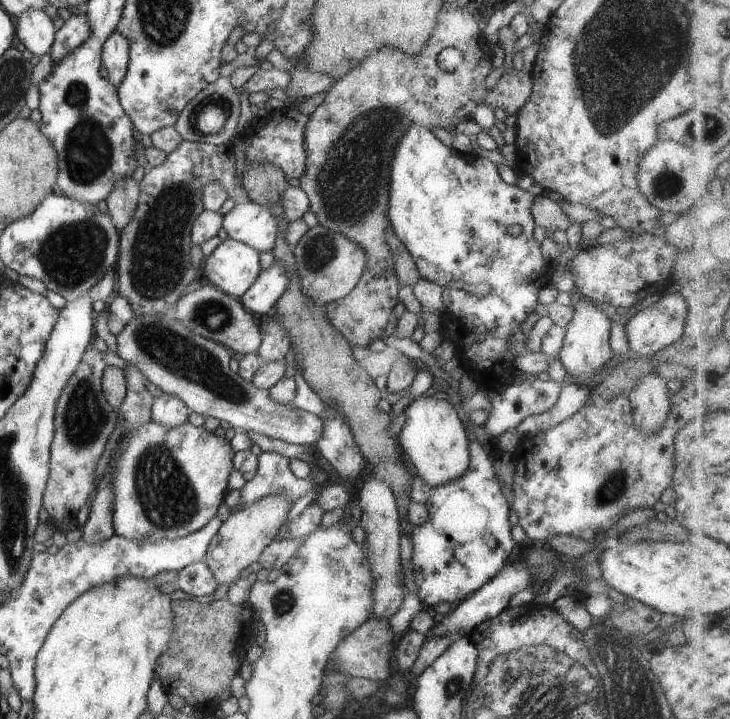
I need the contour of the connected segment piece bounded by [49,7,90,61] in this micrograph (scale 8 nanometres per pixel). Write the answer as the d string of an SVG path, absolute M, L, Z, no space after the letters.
M79 8L80 12L71 14L63 26L54 33L54 42L50 47L50 54L53 61L63 59L71 50L80 46L90 36L90 29L86 10Z

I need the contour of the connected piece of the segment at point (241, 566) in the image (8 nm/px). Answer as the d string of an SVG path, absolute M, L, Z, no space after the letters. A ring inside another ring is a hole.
M285 494L265 495L244 505L241 510L232 512L219 526L219 530L213 534L209 541L205 555L201 561L211 570L211 576L218 585L231 584L235 581L241 570L245 570L249 564L253 564L259 558L259 554L273 540L279 526L287 520L287 512L291 508L291 500Z

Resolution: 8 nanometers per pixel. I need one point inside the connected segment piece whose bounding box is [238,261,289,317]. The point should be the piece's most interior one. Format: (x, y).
(271, 283)

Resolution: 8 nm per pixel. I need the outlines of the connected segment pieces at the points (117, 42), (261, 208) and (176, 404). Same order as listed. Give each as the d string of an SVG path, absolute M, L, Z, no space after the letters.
M116 31L111 32L103 42L100 53L102 66L107 74L106 80L115 88L119 87L128 62L128 43Z
M252 201L237 203L222 217L229 239L254 248L258 253L272 250L278 234L278 219L269 207Z
M160 391L157 396L153 397L150 408L150 420L163 428L177 428L185 423L190 410L175 396L169 396Z

